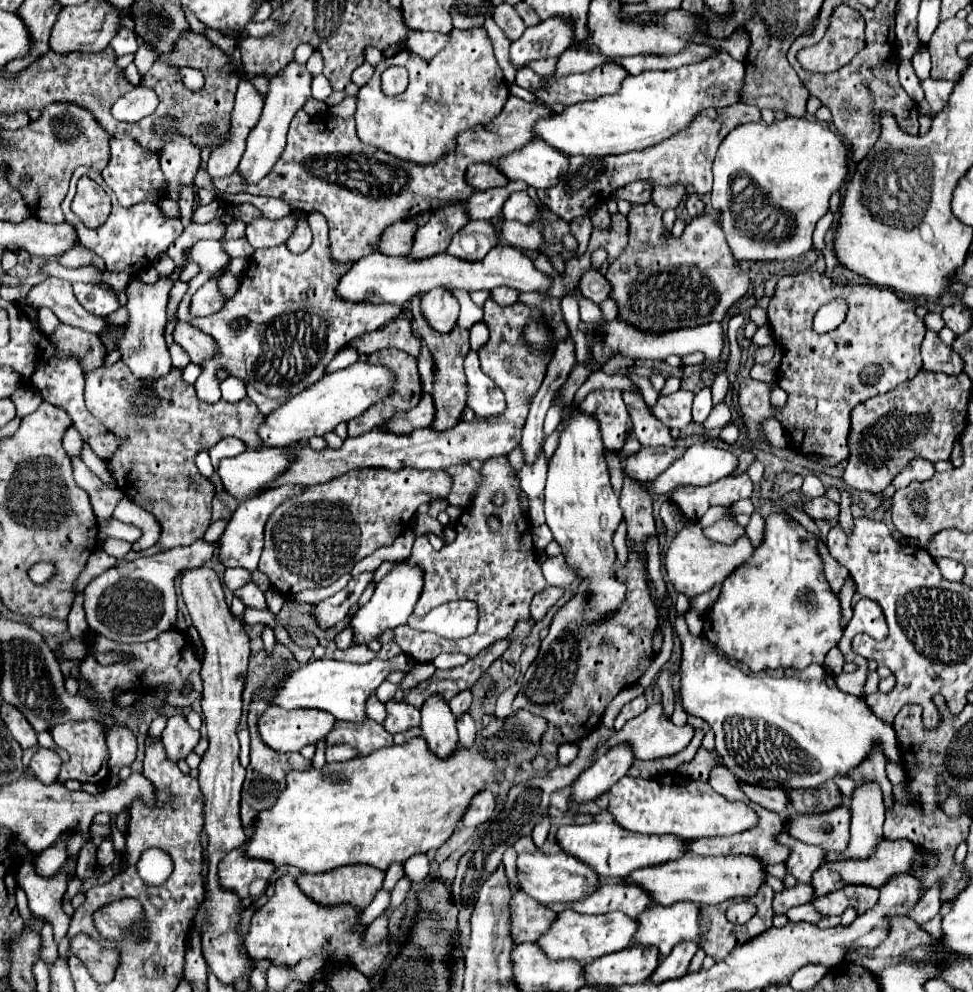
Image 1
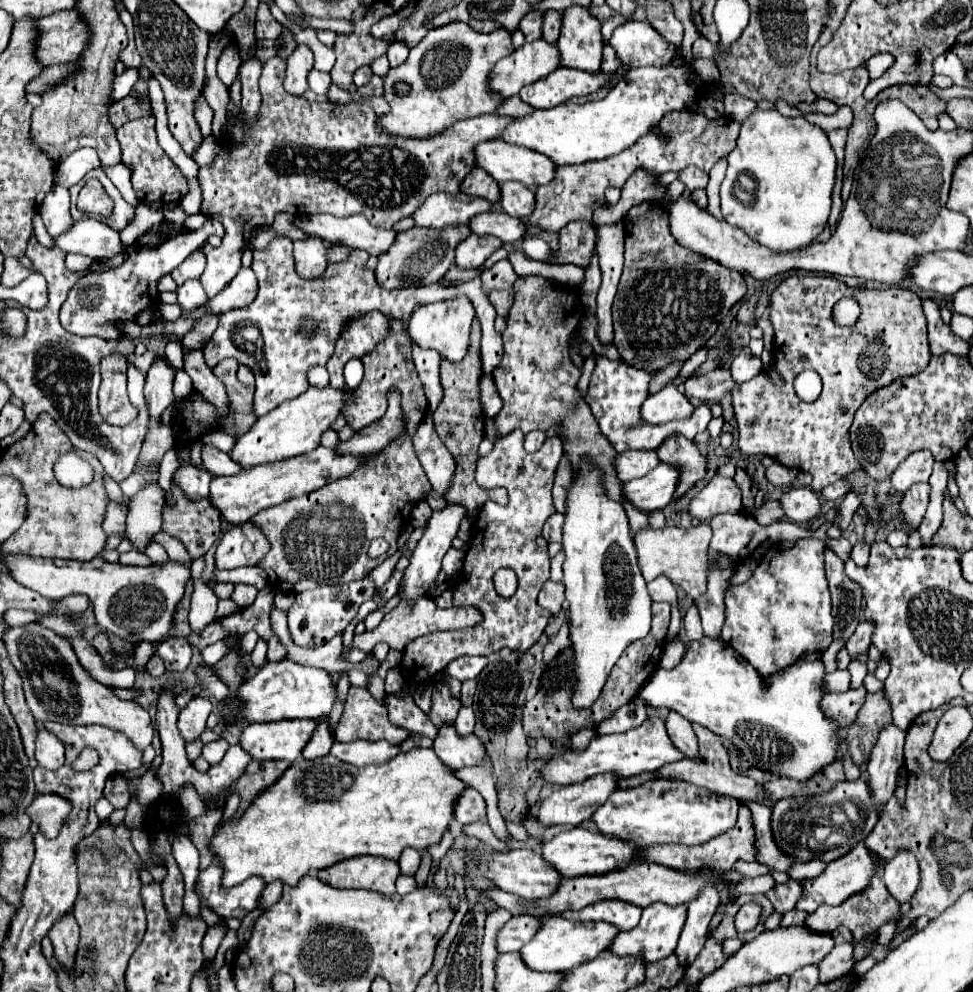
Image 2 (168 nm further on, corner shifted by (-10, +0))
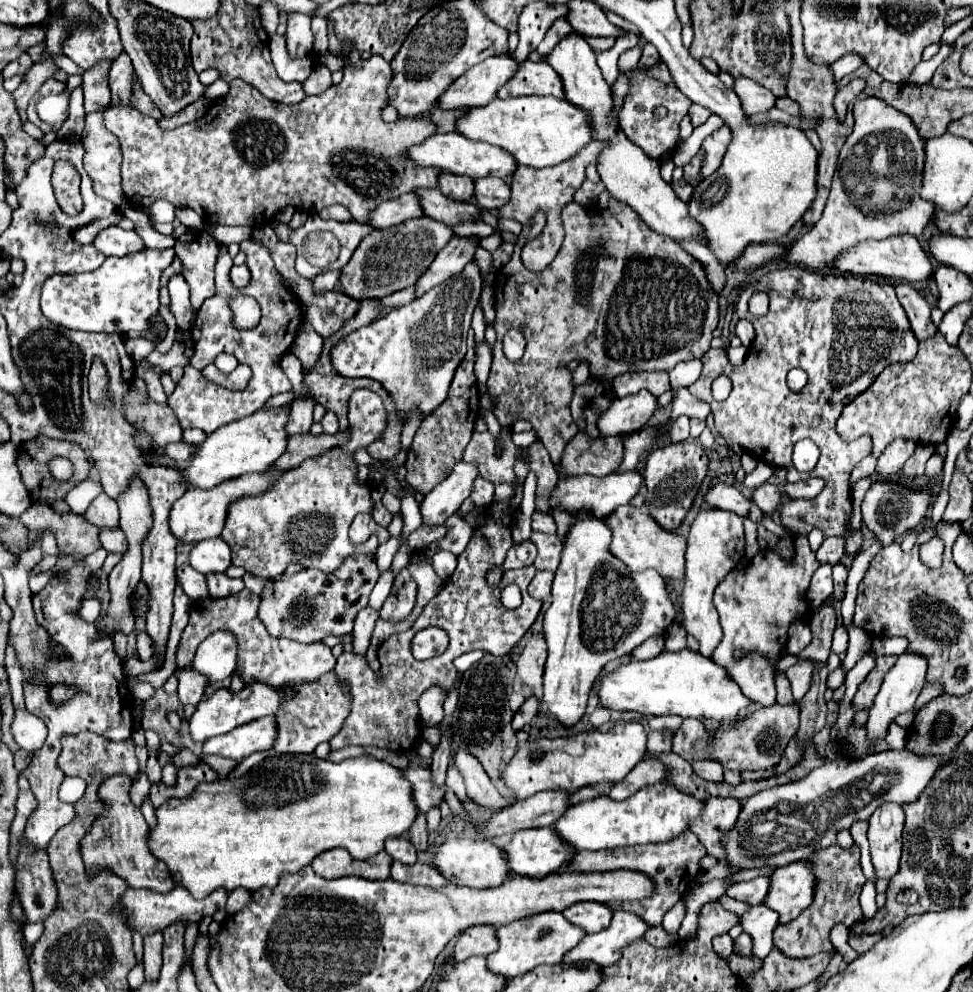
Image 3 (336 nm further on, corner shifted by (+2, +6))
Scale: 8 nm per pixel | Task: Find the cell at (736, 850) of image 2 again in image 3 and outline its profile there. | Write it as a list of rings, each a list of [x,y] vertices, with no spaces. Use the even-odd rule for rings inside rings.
[[[683,831],[679,837],[665,843],[649,843],[649,845],[633,845],[627,849],[605,849],[599,853],[575,853],[571,861],[563,865],[561,871],[577,871],[577,873],[593,873],[593,871],[615,871],[615,869],[631,869],[647,875],[655,889],[651,897],[643,901],[609,901],[607,907],[611,911],[629,911],[643,919],[647,925],[661,925],[663,915],[681,899],[681,891],[701,873],[699,859],[705,857],[707,851],[699,845],[699,839],[691,831]]]

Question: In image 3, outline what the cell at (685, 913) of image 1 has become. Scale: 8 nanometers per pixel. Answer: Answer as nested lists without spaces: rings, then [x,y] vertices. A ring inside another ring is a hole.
[[[615,913],[611,925],[599,933],[585,935],[575,949],[571,949],[563,963],[595,963],[599,967],[613,965],[619,961],[619,953],[627,941],[635,941],[635,937],[643,937],[647,925],[639,921],[633,913]]]

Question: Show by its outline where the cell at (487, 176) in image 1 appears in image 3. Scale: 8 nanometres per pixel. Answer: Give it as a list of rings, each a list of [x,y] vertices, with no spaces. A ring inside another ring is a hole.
[[[439,173],[439,185],[445,197],[455,201],[471,201],[473,197],[473,181],[469,177],[459,177],[451,173]]]

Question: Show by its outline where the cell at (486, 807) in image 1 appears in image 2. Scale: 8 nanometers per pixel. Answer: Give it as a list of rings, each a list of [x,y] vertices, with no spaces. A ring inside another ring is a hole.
[[[467,789],[459,797],[459,803],[455,807],[455,819],[463,825],[475,823],[475,821],[485,821],[487,819],[487,803],[481,797],[477,789]]]

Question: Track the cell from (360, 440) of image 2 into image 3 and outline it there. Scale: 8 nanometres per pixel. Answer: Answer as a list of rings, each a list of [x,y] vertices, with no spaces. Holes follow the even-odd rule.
[[[349,431],[335,433],[335,435],[327,435],[327,433],[323,433],[323,435],[311,435],[311,433],[309,435],[289,435],[287,449],[273,463],[273,467],[279,471],[293,469],[307,457],[317,457],[319,453],[323,453],[323,449],[331,449],[331,445],[341,445],[343,441],[347,441],[347,437],[349,437]]]

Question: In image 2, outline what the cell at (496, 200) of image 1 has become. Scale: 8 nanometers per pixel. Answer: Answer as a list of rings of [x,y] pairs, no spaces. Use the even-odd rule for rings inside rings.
[[[433,193],[419,211],[415,211],[413,219],[415,225],[419,227],[447,227],[447,225],[459,225],[459,223],[469,223],[475,215],[483,211],[491,211],[493,203],[481,197],[457,193]]]

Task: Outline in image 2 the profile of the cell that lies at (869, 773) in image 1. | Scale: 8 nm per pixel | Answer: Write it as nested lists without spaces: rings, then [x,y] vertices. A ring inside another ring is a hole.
[[[867,693],[867,701],[861,707],[857,719],[847,729],[847,747],[855,765],[869,763],[871,749],[875,747],[879,733],[891,723],[891,709],[883,699],[883,693]]]

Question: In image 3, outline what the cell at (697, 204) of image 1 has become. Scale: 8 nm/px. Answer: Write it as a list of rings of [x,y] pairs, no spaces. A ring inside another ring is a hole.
[[[683,179],[681,181],[675,181],[675,183],[671,183],[671,187],[673,187],[673,191],[677,193],[677,197],[681,199],[681,201],[689,201],[691,199],[691,193],[693,193],[693,187],[689,185],[689,183],[685,183]]]

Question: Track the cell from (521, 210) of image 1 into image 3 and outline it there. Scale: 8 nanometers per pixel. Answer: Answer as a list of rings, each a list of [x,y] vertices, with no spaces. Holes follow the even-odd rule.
[[[481,177],[481,179],[475,179],[475,201],[481,209],[499,209],[503,207],[509,197],[511,197],[511,189],[509,185],[499,179],[499,177]]]

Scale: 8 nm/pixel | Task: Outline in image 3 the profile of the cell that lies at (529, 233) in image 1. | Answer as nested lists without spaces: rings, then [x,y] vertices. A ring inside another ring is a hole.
[[[417,187],[417,189],[413,189],[413,193],[417,195],[417,201],[419,201],[425,217],[431,217],[435,221],[443,221],[449,227],[455,223],[469,221],[469,219],[479,219],[477,205],[451,201],[449,197],[443,197],[443,193],[439,193],[437,187],[435,189]]]

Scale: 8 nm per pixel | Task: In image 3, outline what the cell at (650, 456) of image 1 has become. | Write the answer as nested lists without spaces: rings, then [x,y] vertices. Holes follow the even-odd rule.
[[[577,431],[577,435],[567,443],[561,459],[559,471],[563,475],[609,475],[619,467],[623,459],[623,437],[607,437],[593,441],[585,431]]]

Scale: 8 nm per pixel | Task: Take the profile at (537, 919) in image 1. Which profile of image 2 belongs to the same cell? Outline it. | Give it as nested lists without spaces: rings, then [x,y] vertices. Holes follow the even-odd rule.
[[[513,915],[499,931],[499,939],[497,939],[499,953],[521,951],[521,947],[535,937],[539,927],[541,927],[541,919],[533,915]]]

